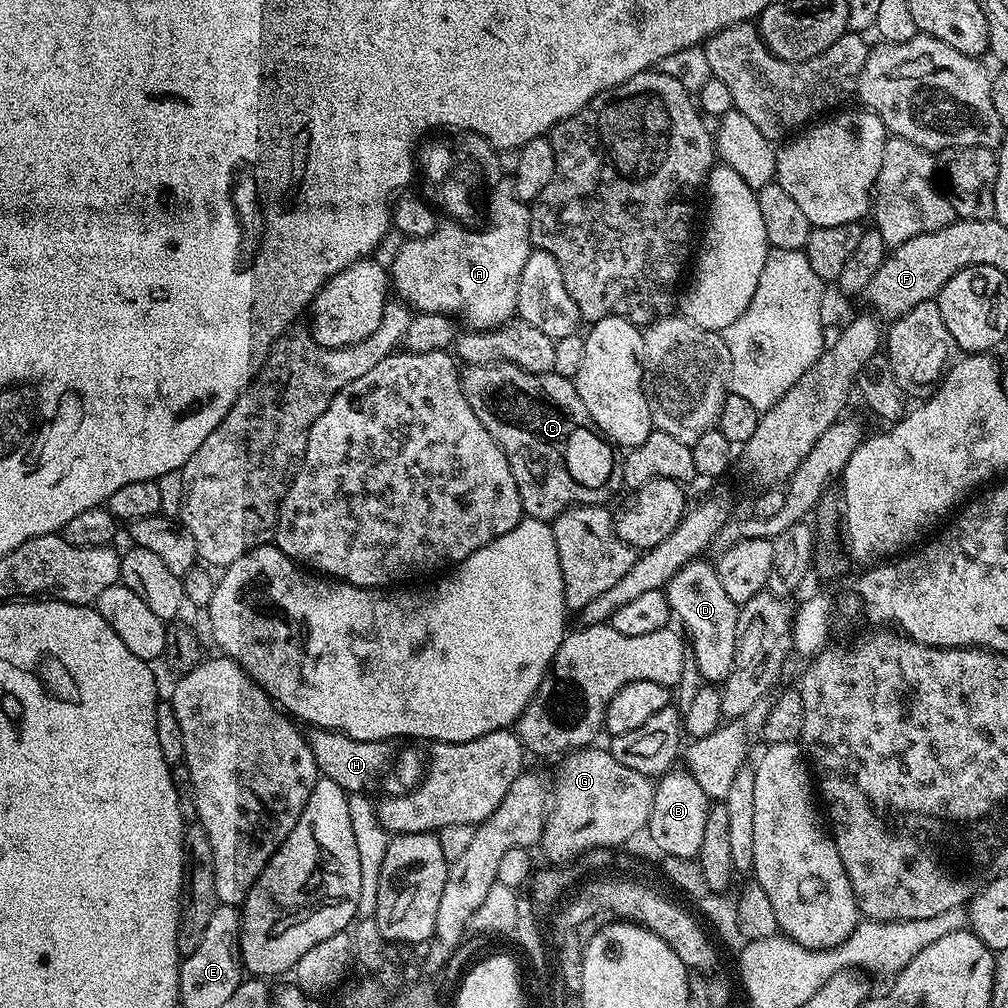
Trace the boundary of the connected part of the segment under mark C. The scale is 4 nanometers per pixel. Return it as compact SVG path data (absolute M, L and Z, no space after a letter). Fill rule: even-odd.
M489 364L465 367L460 385L464 387L464 397L466 402L470 402L470 410L478 414L478 422L490 430L506 454L506 462L510 462L510 474L514 474L525 517L551 522L567 508L578 504L604 504L616 491L621 491L623 463L616 462L613 468L608 465L609 441L588 419L586 406L582 406L582 398L578 398L576 385L569 377L559 376L553 371L534 374L513 364Z

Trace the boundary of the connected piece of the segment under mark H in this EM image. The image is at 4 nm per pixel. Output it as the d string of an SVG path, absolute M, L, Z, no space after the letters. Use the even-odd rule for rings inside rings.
M313 727L307 729L306 739L310 754L314 754L317 773L330 778L330 782L338 782L346 793L373 794L381 791L390 796L405 796L424 779L426 756L415 748L417 745L411 739L355 740L341 732Z

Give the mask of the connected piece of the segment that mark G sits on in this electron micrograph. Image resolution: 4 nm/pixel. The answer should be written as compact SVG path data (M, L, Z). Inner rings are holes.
M600 747L577 748L559 761L561 764L556 772L556 784L554 780L554 795L550 800L548 818L544 822L544 836L539 843L548 859L545 861L572 862L594 848L621 846L625 837L631 836L638 827L647 829L656 793L653 781L638 774L638 770L630 770L630 766L622 766L607 747Z

